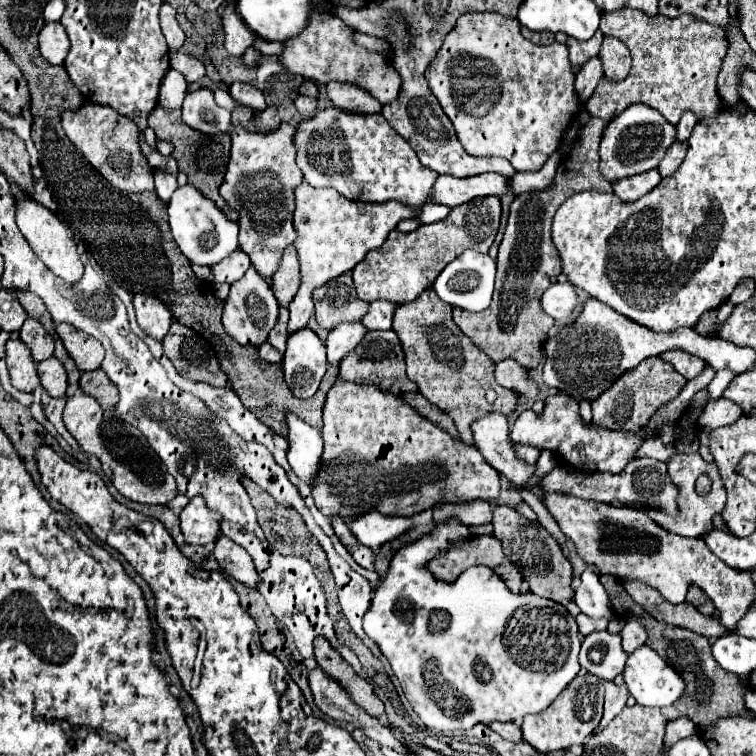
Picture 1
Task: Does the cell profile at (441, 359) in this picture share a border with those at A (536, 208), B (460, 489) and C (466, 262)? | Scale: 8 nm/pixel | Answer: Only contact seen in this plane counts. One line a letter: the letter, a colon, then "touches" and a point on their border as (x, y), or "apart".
A: touches (471, 339)
B: touches (465, 443)
C: touches (440, 298)

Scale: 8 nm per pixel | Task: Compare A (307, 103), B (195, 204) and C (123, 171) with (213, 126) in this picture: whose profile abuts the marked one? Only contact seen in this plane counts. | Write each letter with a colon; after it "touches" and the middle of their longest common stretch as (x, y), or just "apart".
A: apart
B: apart
C: apart

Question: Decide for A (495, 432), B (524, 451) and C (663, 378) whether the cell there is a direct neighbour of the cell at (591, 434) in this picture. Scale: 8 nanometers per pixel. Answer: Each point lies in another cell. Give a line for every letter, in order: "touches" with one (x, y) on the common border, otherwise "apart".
A: touches (511, 437)
B: touches (528, 444)
C: touches (616, 430)

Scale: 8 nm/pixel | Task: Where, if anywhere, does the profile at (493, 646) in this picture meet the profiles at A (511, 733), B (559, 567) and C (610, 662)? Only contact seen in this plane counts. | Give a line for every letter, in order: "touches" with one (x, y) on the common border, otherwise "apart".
A: touches (500, 721)
B: touches (544, 598)
C: touches (578, 657)

